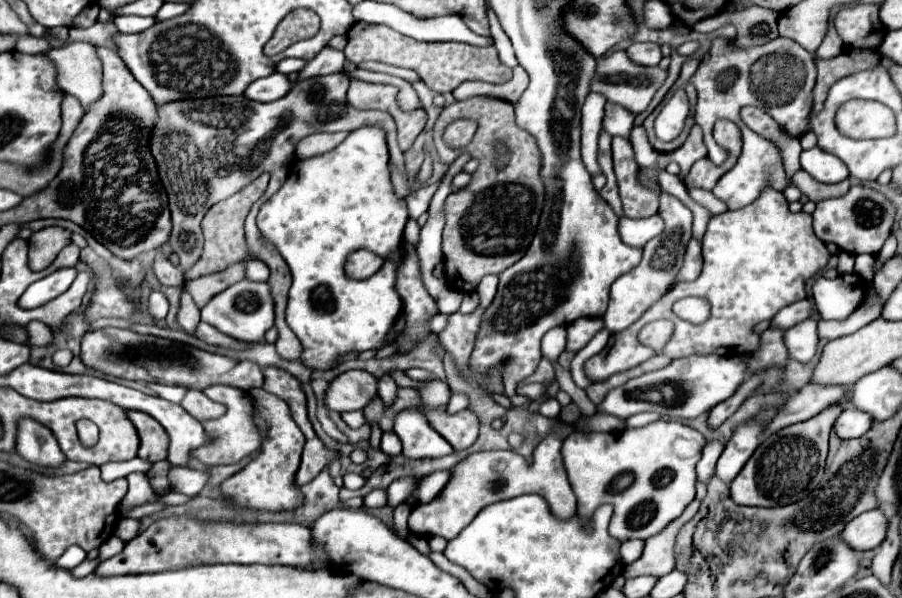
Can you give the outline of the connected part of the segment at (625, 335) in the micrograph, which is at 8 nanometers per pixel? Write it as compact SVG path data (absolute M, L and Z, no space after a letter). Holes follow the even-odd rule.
M766 189L766 191L762 191L762 195L754 203L750 203L750 207L742 207L738 211L726 211L726 213L716 215L716 217L710 219L708 229L704 233L702 257L704 257L704 269L702 269L702 273L696 281L678 283L660 303L652 305L636 323L632 323L628 329L624 329L620 333L612 333L606 347L598 355L594 355L586 361L584 369L586 369L586 375L592 381L606 381L610 375L632 369L632 367L644 363L646 359L650 359L654 355L654 351L650 347L638 343L636 335L646 323L656 321L656 319L670 319L676 325L672 339L666 343L666 347L662 351L670 359L688 357L688 355L708 355L708 353L720 353L720 355L726 355L726 353L740 353L740 355L754 353L760 347L760 335L754 333L754 327L764 319L772 319L782 307L804 299L806 297L806 281L812 279L820 269L826 267L826 263L830 259L830 253L828 253L826 245L814 235L812 217L808 213L802 213L802 211L800 213L790 213L786 197L780 191ZM684 297L702 297L702 299L706 299L710 303L708 321L704 321L700 325L694 325L694 323L688 323L688 321L676 317L672 313L672 303L678 301L678 299L684 299Z

